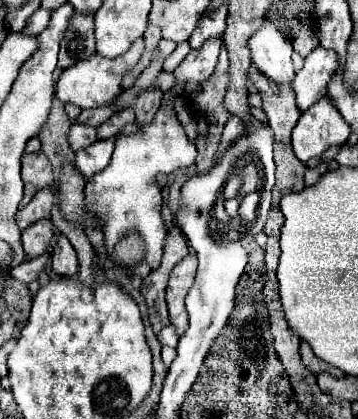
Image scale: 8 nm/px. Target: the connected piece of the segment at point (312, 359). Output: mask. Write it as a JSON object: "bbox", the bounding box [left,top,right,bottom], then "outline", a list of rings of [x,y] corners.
{"bbox":[300,342,342,376],"outline":[[[302,342],[300,354],[302,354],[304,366],[306,366],[310,372],[314,372],[314,374],[318,374],[318,372],[328,372],[328,374],[332,374],[332,376],[342,376],[342,372],[340,372],[338,368],[334,368],[334,366],[326,364],[324,360],[320,360],[320,358],[312,352],[312,348],[310,348],[308,342]]]}

